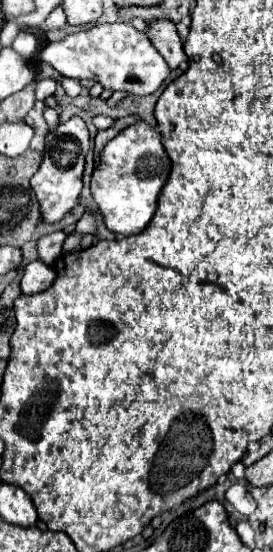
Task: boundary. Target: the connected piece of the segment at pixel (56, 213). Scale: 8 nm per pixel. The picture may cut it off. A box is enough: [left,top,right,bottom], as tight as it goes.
[30,116,88,222]

